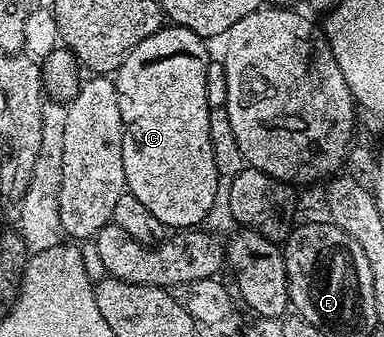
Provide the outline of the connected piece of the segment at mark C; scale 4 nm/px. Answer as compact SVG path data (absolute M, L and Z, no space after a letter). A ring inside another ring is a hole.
M164 26L157 34L149 34L145 42L137 42L113 76L124 127L123 165L127 192L135 195L171 230L191 230L202 225L199 223L214 210L215 199L221 196L221 177L217 162L213 162L213 142L209 138L209 114L213 104L207 101L207 44L208 41L193 34L193 30Z

